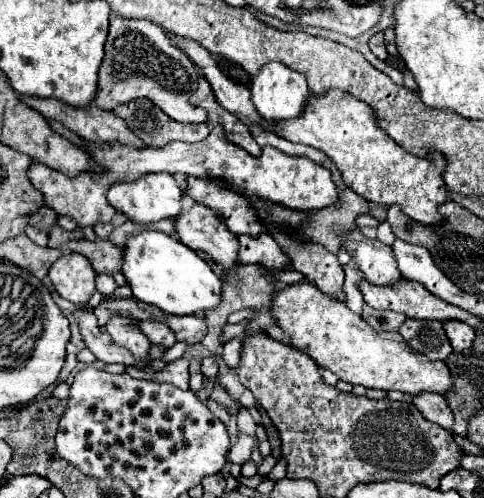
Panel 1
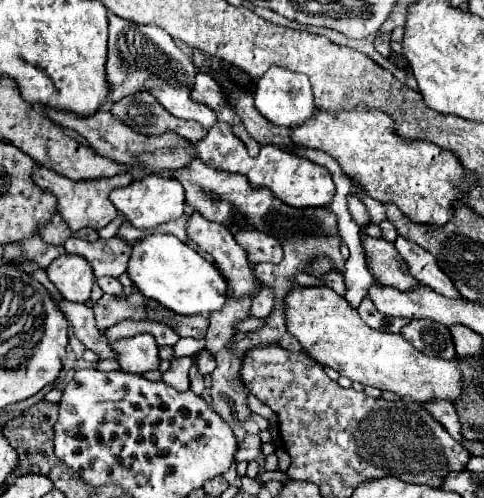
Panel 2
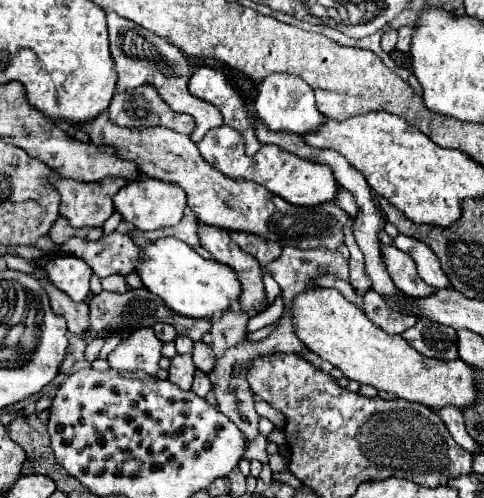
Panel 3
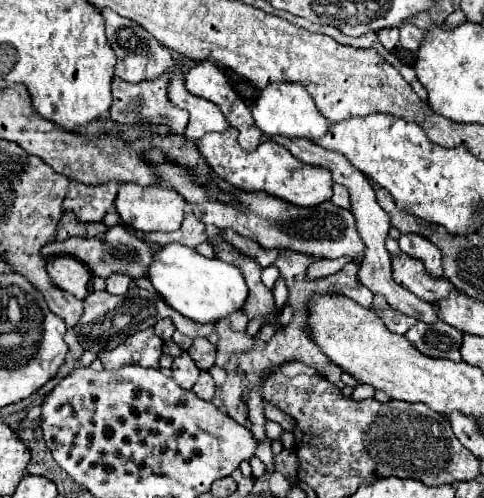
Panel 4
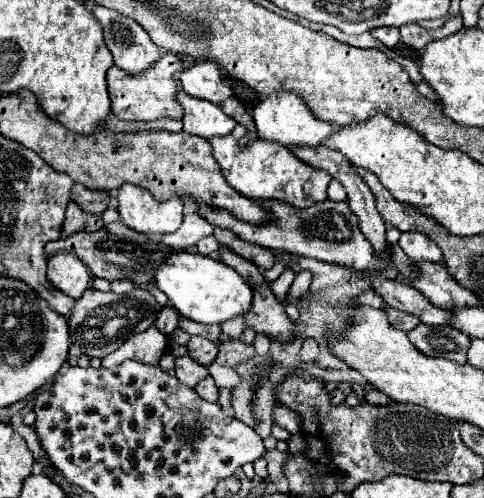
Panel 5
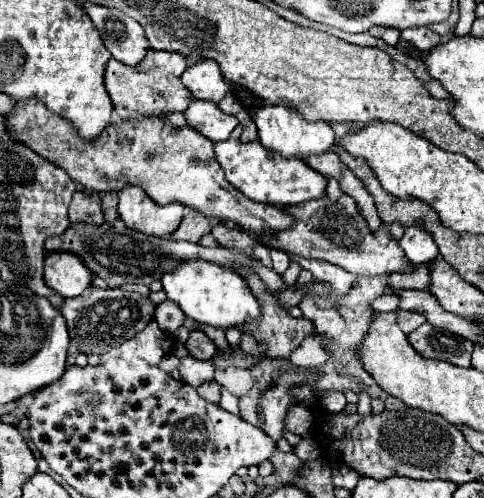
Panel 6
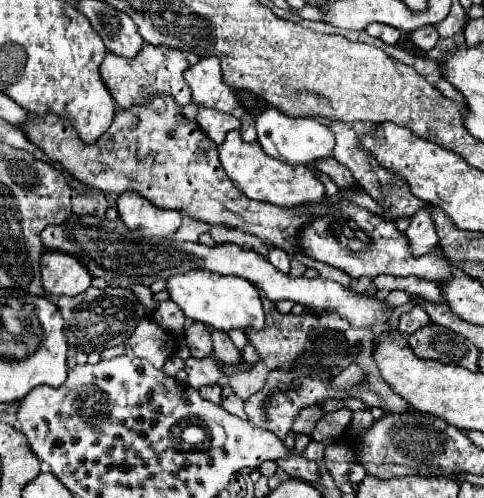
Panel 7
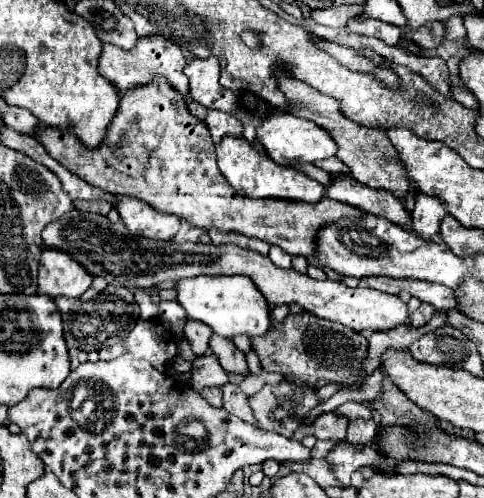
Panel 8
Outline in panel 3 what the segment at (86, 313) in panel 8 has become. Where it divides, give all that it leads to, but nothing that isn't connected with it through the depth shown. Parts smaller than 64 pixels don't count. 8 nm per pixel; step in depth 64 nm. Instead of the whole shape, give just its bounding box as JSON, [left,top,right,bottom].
[86,288,210,340]

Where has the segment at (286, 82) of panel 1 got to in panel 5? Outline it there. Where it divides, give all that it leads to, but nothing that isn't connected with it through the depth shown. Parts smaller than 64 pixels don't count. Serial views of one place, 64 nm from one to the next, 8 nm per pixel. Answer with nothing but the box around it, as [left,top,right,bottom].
[254,94,334,150]

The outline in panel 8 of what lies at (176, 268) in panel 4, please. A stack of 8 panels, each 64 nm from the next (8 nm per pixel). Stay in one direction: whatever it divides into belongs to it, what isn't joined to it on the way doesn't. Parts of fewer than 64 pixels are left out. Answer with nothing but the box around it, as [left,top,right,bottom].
[176,276,270,338]

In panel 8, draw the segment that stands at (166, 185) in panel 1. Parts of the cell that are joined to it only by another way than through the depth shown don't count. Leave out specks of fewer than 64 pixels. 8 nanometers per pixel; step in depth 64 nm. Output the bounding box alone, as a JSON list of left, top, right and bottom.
[114,198,180,240]

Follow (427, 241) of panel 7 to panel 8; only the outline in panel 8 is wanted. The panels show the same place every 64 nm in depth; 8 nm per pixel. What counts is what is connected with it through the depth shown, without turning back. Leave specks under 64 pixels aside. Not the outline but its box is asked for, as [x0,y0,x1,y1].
[412,194,448,238]

